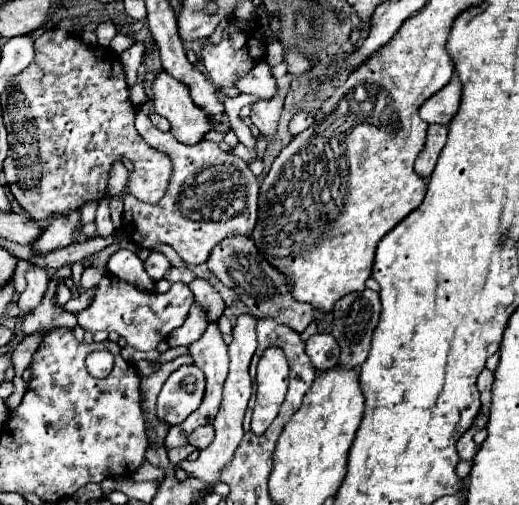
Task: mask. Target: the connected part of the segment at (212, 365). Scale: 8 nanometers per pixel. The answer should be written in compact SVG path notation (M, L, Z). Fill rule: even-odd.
M211 323L207 327L207 331L203 333L201 339L197 339L193 345L189 345L189 353L191 357L195 359L195 365L205 373L205 379L207 379L207 389L205 389L205 399L201 403L201 407L189 415L181 425L175 425L171 427L169 435L167 435L167 449L173 449L173 447L183 447L187 445L187 437L193 429L197 429L199 425L205 425L205 423L211 423L213 417L217 415L217 409L221 405L221 393L223 393L223 385L225 385L225 379L227 379L227 371L229 371L229 357L227 357L227 345L223 343L223 335L221 331L217 329L217 323Z

